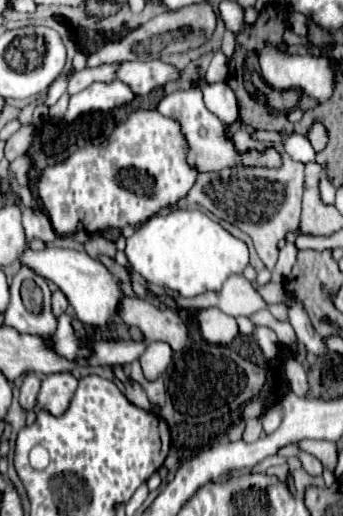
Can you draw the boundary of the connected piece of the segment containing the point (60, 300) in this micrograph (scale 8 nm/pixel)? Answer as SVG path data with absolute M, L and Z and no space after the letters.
M55 291L53 293L53 313L55 315L63 315L67 311L69 303L67 303L67 297L61 293L61 291Z

